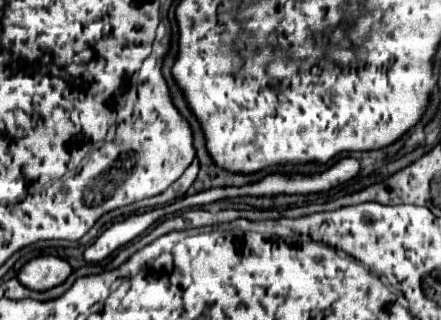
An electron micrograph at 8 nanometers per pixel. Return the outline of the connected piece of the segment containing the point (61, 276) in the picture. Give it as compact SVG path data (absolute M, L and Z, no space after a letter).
M37 256L29 260L17 274L19 282L31 290L49 290L67 280L73 272L67 260L57 256Z

